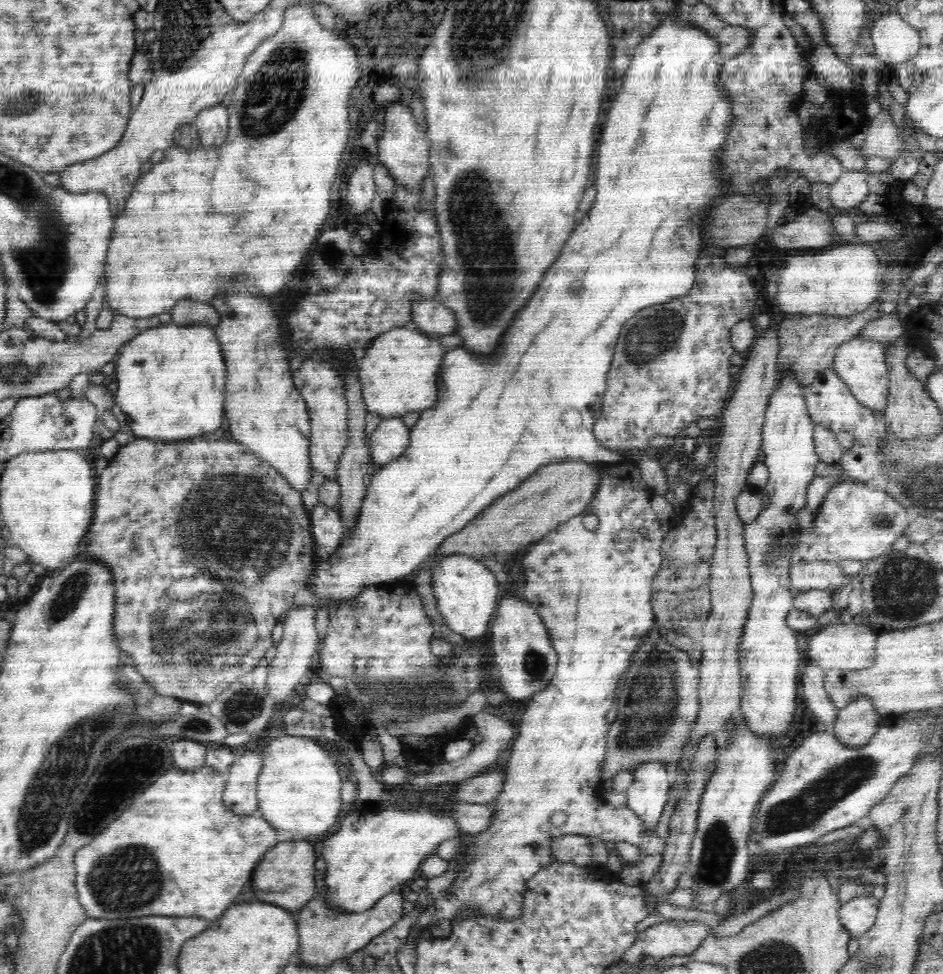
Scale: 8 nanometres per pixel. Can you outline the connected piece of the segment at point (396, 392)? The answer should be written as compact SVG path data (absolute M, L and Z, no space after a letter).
M404 325L370 341L365 355L358 361L359 382L368 412L376 412L385 419L430 408L439 393L439 368L445 353L437 336Z

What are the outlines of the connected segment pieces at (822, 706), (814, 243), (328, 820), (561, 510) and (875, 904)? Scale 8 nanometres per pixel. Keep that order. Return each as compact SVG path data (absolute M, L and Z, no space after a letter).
M811 660L801 675L802 694L810 711L818 717L818 721L832 730L839 716L839 709L826 694L825 676L826 671Z
M812 206L809 210L798 212L798 216L792 222L785 222L774 230L767 231L767 235L772 246L787 251L829 248L834 245L835 233L831 215Z
M284 735L270 739L259 749L263 767L257 780L258 807L281 834L292 832L298 840L312 834L328 835L336 827L336 818L342 808L340 792L342 780L336 761L314 738Z
M572 459L540 467L514 490L507 492L485 508L461 531L445 538L436 548L436 553L418 569L422 567L431 569L444 555L458 553L481 561L484 556L493 556L498 551L513 553L528 543L542 540L558 525L584 512L594 492L598 490L602 476L600 466Z
M873 894L856 896L841 905L840 923L857 938L874 926L880 901Z

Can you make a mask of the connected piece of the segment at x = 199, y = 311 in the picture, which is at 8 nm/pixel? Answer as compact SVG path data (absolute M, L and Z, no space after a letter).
M182 300L178 302L174 308L170 308L169 314L174 324L178 326L192 326L205 323L210 328L218 326L218 312L202 302L194 302L194 300Z

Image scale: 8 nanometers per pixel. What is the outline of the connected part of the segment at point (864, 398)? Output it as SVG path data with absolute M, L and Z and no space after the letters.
M860 335L840 344L835 350L833 369L838 377L848 386L856 400L874 410L883 412L886 408L889 390L888 367L886 364L885 350L887 343L866 340Z

